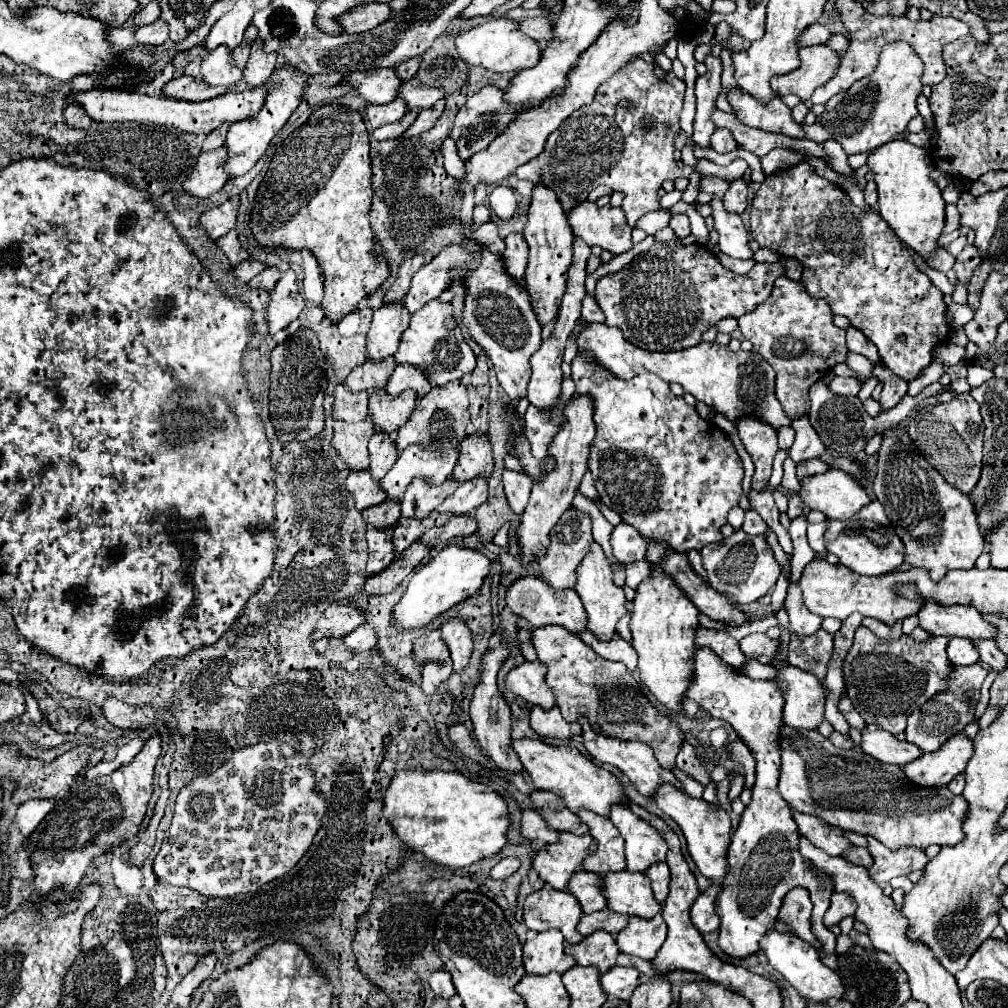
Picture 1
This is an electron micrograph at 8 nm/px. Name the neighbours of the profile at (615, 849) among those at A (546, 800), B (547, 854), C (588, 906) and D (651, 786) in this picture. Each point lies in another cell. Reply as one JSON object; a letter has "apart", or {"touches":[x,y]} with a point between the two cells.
{"A":{"touches":[583,821]},"B":{"touches":[592,852]},"C":{"touches":[592,873]},"D":"apart"}

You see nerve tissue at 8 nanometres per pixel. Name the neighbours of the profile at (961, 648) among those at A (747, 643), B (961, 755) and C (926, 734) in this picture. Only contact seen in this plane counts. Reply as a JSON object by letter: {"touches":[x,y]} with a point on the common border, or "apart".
{"A":"apart","B":"apart","C":{"touches":[964,665]}}

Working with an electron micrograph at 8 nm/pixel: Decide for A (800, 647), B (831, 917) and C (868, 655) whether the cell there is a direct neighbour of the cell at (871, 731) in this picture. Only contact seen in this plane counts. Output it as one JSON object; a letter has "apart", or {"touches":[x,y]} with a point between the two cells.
{"A":"apart","B":"apart","C":{"touches":[881,727]}}

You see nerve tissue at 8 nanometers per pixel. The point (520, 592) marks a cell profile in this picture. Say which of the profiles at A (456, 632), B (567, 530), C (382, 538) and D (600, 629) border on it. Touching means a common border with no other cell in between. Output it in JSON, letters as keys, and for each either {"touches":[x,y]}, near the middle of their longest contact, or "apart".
{"A":"apart","B":{"touches":[554,587]},"C":"apart","D":{"touches":[583,606]}}

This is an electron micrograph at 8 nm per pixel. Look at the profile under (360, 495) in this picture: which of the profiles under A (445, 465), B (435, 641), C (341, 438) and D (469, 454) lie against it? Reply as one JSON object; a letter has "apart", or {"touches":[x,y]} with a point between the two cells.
{"A":{"touches":[383,489]},"B":"apart","C":{"touches":[360,469]},"D":"apart"}

